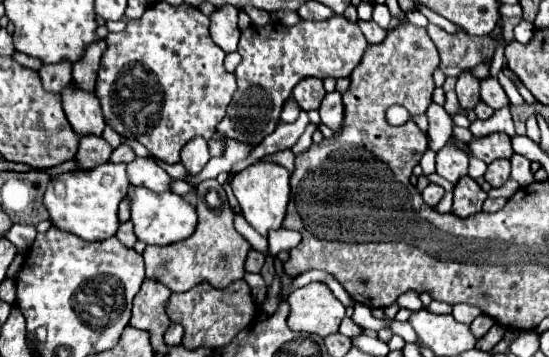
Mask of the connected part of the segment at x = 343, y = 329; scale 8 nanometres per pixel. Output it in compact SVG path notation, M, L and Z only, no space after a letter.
M344 317L342 325L340 325L340 333L342 333L342 335L346 335L346 337L350 337L350 339L354 339L354 337L362 335L362 329L360 329L352 319Z

